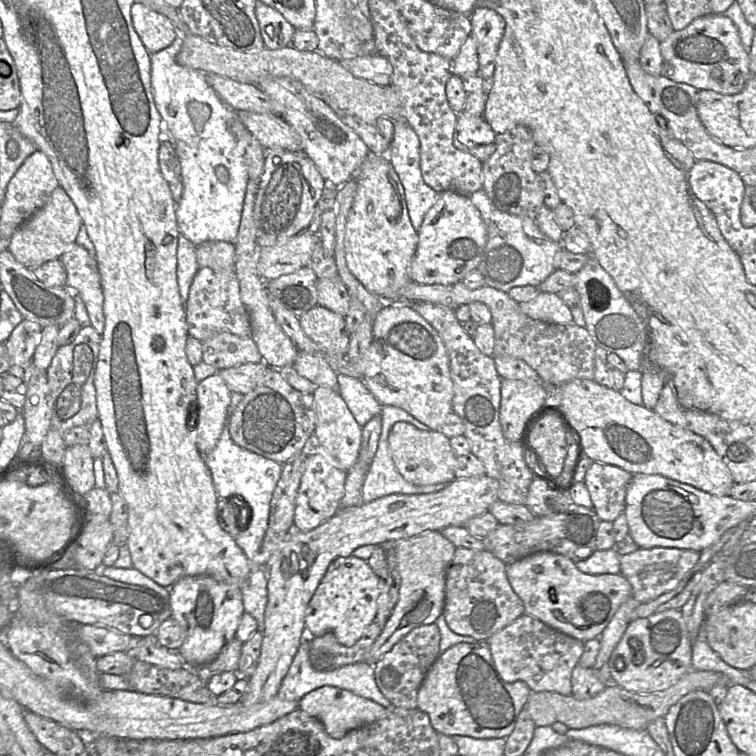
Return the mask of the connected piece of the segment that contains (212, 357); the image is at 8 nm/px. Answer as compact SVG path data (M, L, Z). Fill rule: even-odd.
M222 332L202 343L202 362L221 371L243 364L261 363L263 358L252 337Z

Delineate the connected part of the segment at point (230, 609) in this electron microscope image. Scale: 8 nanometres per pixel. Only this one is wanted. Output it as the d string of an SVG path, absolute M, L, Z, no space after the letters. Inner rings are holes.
M207 575L187 576L179 579L170 588L169 603L174 618L184 630L184 642L178 650L185 665L197 670L211 661L220 653L223 647L235 638L244 606L240 586L218 582Z

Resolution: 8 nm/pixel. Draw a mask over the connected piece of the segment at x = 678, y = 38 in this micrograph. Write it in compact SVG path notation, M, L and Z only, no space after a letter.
M724 14L701 16L683 30L673 31L660 43L660 50L662 75L697 90L712 90L723 95L737 94L752 76L749 52L742 44L736 25Z

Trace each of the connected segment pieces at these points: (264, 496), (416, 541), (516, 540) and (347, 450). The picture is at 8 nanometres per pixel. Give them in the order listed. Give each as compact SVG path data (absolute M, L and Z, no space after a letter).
M228 422L215 448L204 456L204 461L211 472L218 497L239 499L244 505L246 515L240 513L241 518L237 526L242 529L238 529L240 532L234 537L234 541L252 565L261 566L255 565L255 557L260 551L268 527L271 500L283 465L237 445L230 436Z
M425 531L393 544L401 577L399 599L364 662L374 665L411 630L433 624L442 614L445 601L446 573L453 560L455 546L441 531Z
M571 503L567 509L560 513L546 517L535 517L532 521L524 524L498 524L482 540L485 550L506 565L537 552L557 553L576 563L588 558L597 550L596 533L600 521L593 508Z
M317 386L314 389L313 397L315 401L316 427L312 450L320 453L330 465L347 472L359 459L362 428L356 422L337 390Z

